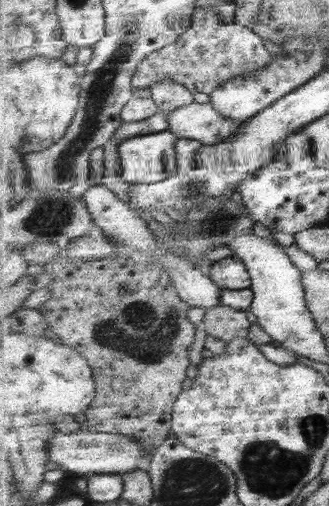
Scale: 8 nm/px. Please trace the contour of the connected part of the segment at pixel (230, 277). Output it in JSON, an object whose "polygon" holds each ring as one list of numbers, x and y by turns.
{"polygon":[[237,256,224,257,214,262,209,275,222,289,245,290,252,287,248,266]]}

